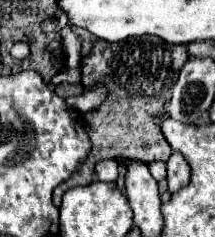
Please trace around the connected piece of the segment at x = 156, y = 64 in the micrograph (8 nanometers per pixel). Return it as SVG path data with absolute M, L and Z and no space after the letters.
M141 36L141 38L129 38L125 42L107 44L101 40L93 42L93 50L89 56L81 60L81 84L93 86L103 84L107 88L107 98L101 102L101 106L95 112L87 112L85 118L85 130L91 140L91 150L81 162L81 166L75 170L73 178L59 184L53 190L53 204L61 204L61 196L65 190L89 184L93 182L93 164L105 158L113 160L139 160L145 164L151 162L167 162L171 156L171 146L165 140L161 126L153 116L169 118L165 112L165 102L171 98L171 88L177 82L179 68L189 58L185 46L167 44L165 40L157 36Z

